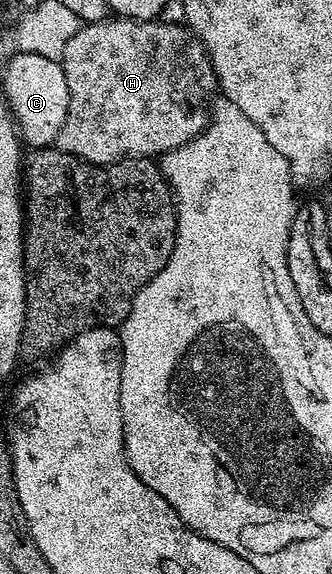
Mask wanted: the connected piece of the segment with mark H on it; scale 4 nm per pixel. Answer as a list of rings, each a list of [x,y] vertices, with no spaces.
[[[117,16],[90,21],[81,24],[78,35],[66,43],[62,64],[70,103],[66,123],[62,123],[54,145],[81,161],[111,165],[121,157],[152,159],[193,141],[209,123],[212,92],[215,94],[218,89],[216,73],[204,44],[183,24],[163,19],[134,21]]]

